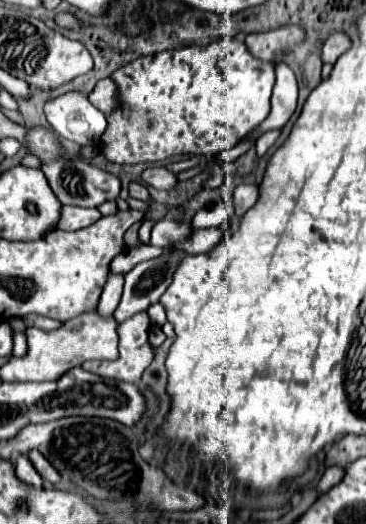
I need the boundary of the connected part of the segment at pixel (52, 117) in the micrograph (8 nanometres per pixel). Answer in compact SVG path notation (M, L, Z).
M70 91L46 101L44 113L62 139L80 145L96 145L106 129L106 117L88 101L88 93Z

